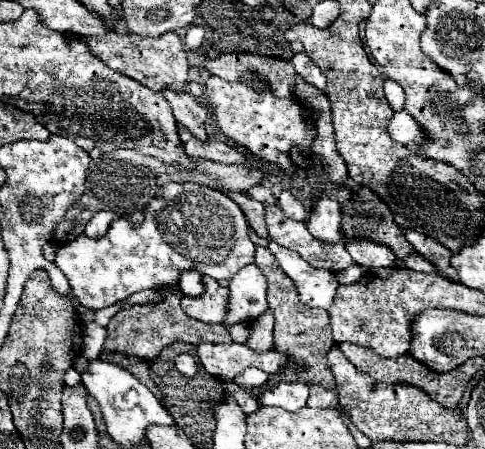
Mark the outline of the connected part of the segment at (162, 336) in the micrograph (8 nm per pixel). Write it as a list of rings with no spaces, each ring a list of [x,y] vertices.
[[[177,285],[163,287],[163,303],[139,303],[121,309],[115,313],[107,325],[107,337],[105,341],[105,351],[117,351],[125,355],[139,357],[143,361],[153,361],[159,351],[175,341],[185,341],[185,343],[231,343],[231,335],[225,331],[223,325],[207,325],[197,319],[191,319],[179,305],[183,293]]]

